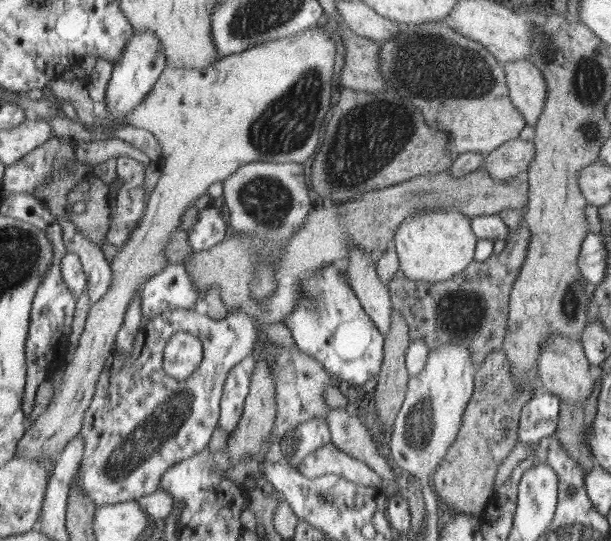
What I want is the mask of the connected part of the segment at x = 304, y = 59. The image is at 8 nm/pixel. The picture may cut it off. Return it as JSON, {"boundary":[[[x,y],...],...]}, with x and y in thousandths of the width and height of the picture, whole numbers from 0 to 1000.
{"boundary":[[[517,44],[517,52],[504,54],[504,57],[494,57],[488,65],[465,67],[465,72],[452,72],[439,76],[439,79],[426,81],[406,94],[388,98],[386,102],[363,105],[363,111],[357,118],[347,118],[344,126],[337,128],[318,128],[318,126],[268,126],[265,139],[260,142],[259,153],[249,163],[247,170],[236,185],[226,190],[203,218],[200,229],[213,231],[223,237],[237,237],[244,240],[260,261],[259,266],[265,272],[265,307],[264,327],[259,331],[252,353],[245,360],[242,379],[236,390],[236,399],[226,414],[226,420],[216,427],[216,436],[203,455],[193,460],[193,468],[188,479],[182,482],[185,495],[185,523],[178,538],[144,575],[142,590],[139,595],[137,610],[129,627],[129,636],[121,647],[118,665],[111,673],[106,673],[105,686],[97,693],[97,708],[90,715],[90,726],[82,741],[82,747],[75,752],[75,758],[69,765],[62,767],[62,773],[51,784],[49,791],[41,795],[39,806],[28,821],[26,839],[33,847],[43,850],[67,850],[67,847],[77,847],[83,850],[88,861],[100,847],[100,841],[106,834],[106,828],[118,817],[136,791],[136,769],[142,762],[142,754],[149,747],[149,739],[154,736],[157,708],[162,706],[162,695],[170,684],[170,671],[175,669],[175,662],[187,651],[188,623],[201,603],[203,582],[208,580],[208,571],[216,555],[223,551],[224,540],[232,536],[234,525],[259,501],[264,501],[272,490],[272,477],[268,470],[268,458],[275,447],[275,440],[282,436],[282,431],[295,416],[295,399],[311,379],[318,379],[318,373],[331,359],[337,357],[345,340],[357,335],[370,333],[383,316],[396,311],[399,303],[412,303],[412,299],[455,299],[455,301],[504,301],[504,292],[517,281],[517,270],[520,270],[520,251],[525,251],[524,237],[527,237],[527,226],[534,218],[534,207],[540,203],[540,170],[543,170],[543,140],[547,140],[547,115],[550,115],[550,78],[543,74],[543,67],[534,59],[522,44]]]}

